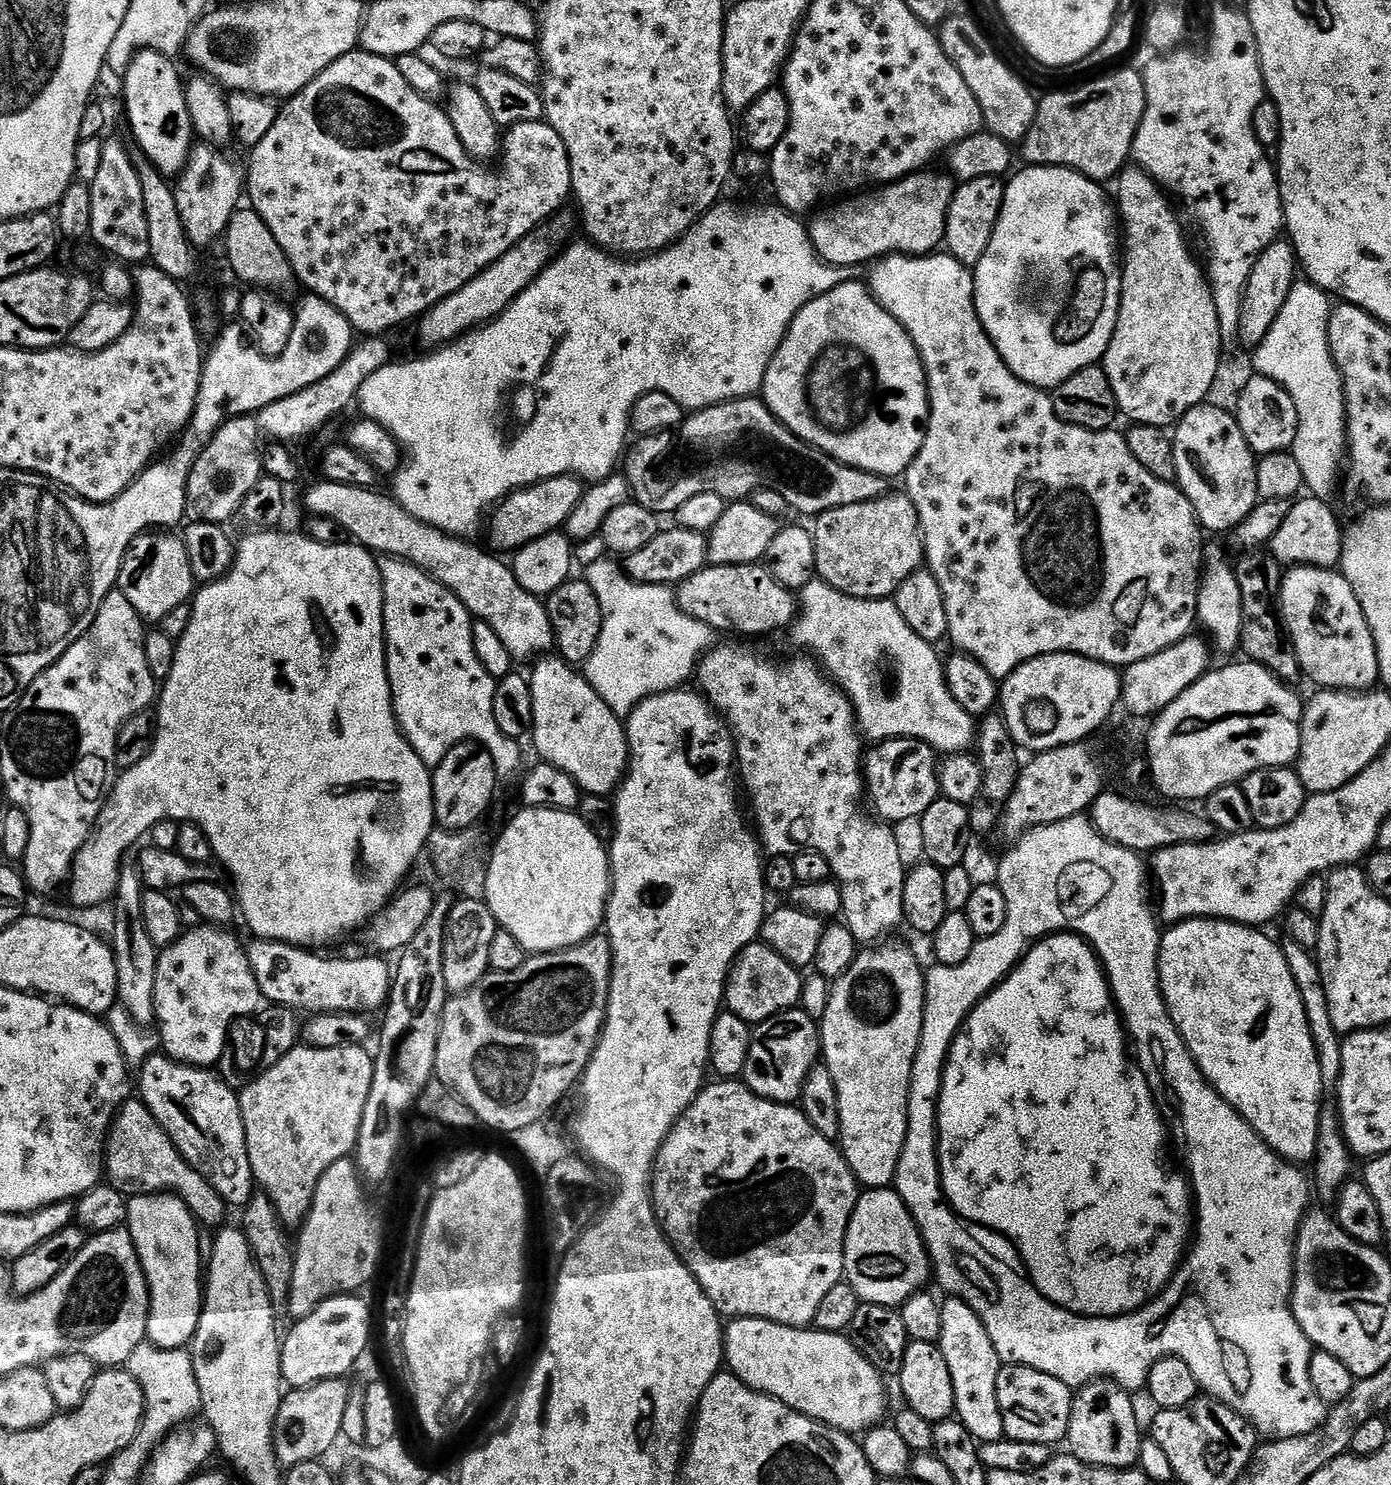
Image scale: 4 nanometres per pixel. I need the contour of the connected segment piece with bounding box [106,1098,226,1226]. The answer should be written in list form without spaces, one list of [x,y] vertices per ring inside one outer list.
[[[129,1098],[125,1100],[108,1134],[106,1172],[111,1183],[125,1190],[132,1187],[131,1191],[136,1194],[179,1196],[201,1225],[223,1225],[226,1211],[223,1198],[211,1179],[199,1167],[196,1169],[194,1165],[188,1164],[187,1158],[179,1150],[181,1151],[177,1141],[158,1122],[158,1118],[143,1099]]]

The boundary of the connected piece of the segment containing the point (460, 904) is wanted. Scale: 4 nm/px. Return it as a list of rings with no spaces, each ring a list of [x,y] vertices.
[[[460,898],[448,912],[448,929],[444,939],[444,969],[449,993],[469,992],[483,976],[487,976],[492,963],[490,950],[498,931],[496,915],[490,910],[487,899]]]

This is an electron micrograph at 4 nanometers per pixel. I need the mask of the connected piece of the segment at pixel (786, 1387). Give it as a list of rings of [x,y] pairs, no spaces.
[[[756,1316],[729,1319],[724,1329],[727,1367],[736,1373],[739,1380],[755,1388],[757,1393],[774,1396],[802,1414],[829,1424],[832,1428],[849,1434],[860,1434],[877,1427],[883,1421],[880,1419],[883,1418],[884,1407],[888,1404],[884,1397],[885,1377],[847,1335],[839,1336],[836,1330],[812,1331],[811,1327],[791,1328],[785,1324],[775,1324],[773,1320],[759,1320]]]

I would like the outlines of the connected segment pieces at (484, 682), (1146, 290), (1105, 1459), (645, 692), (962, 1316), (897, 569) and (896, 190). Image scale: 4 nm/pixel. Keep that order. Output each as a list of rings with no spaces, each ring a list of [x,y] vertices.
[[[384,556],[379,561],[380,577],[384,580],[384,630],[386,633],[386,643],[388,645],[388,674],[392,681],[392,703],[396,706],[396,718],[400,722],[400,730],[408,737],[413,750],[423,758],[424,763],[429,766],[439,765],[440,761],[448,755],[448,751],[455,748],[457,744],[462,744],[466,740],[475,740],[485,746],[491,746],[492,755],[497,758],[512,760],[516,756],[516,748],[511,739],[505,736],[497,722],[498,713],[498,680],[488,673],[486,665],[480,661],[480,656],[476,653],[476,636],[472,633],[472,622],[474,616],[468,611],[465,604],[457,598],[455,592],[449,590],[445,584],[441,584],[429,572],[425,572],[417,564],[412,564],[409,560],[401,560],[398,556]]]
[[[1139,166],[1125,167],[1124,171],[1118,177],[1120,185],[1116,188],[1116,196],[1120,199],[1120,208],[1118,204],[1118,216],[1128,227],[1128,268],[1123,269],[1122,279],[1124,281],[1124,291],[1120,298],[1120,317],[1116,323],[1116,333],[1108,347],[1108,353],[1105,354],[1102,367],[1108,373],[1110,382],[1114,386],[1116,400],[1120,404],[1120,411],[1126,417],[1129,416],[1132,422],[1136,424],[1149,424],[1155,428],[1167,429],[1180,421],[1187,412],[1194,406],[1205,403],[1210,388],[1214,385],[1215,376],[1218,374],[1219,362],[1221,359],[1221,341],[1220,334],[1220,314],[1221,309],[1214,302],[1212,297],[1212,285],[1206,279],[1205,269],[1196,265],[1196,260],[1192,257],[1192,252],[1188,249],[1188,244],[1184,241],[1184,232],[1180,229],[1180,224],[1176,221],[1176,216],[1172,213],[1172,208],[1168,205],[1168,200],[1163,196],[1161,185],[1157,184],[1143,168]]]
[[[1101,1378],[1075,1393],[1072,1402],[1072,1421],[1068,1427],[1067,1439],[1072,1440],[1075,1455],[1087,1464],[1098,1464],[1101,1468],[1130,1468],[1140,1459],[1140,1420],[1136,1417],[1136,1408],[1132,1405],[1133,1393],[1125,1388],[1118,1380]]]
[[[596,560],[586,573],[588,585],[598,594],[604,611],[604,629],[594,654],[588,659],[586,675],[596,693],[621,718],[631,714],[648,696],[679,689],[683,685],[680,683],[691,672],[693,675],[697,671],[701,657],[713,647],[714,635],[712,625],[697,619],[691,611],[683,612],[680,609],[680,604],[672,593],[675,591],[669,585],[648,584],[642,579],[633,578],[628,572],[627,574],[612,560]]]
[[[954,1296],[945,1301],[943,1332],[938,1344],[950,1366],[955,1384],[956,1414],[965,1431],[981,1443],[998,1441],[1004,1435],[1004,1415],[998,1404],[997,1380],[1003,1366],[1001,1353],[993,1344],[984,1320],[969,1302]]]
[[[889,494],[886,496],[879,496],[876,500],[870,502],[858,502],[850,506],[842,506],[841,508],[831,508],[828,512],[821,512],[819,516],[815,517],[814,535],[816,537],[816,570],[819,579],[823,580],[825,584],[835,588],[837,592],[845,592],[848,596],[857,596],[863,600],[887,600],[895,597],[896,592],[902,586],[902,582],[906,582],[906,578],[910,578],[914,573],[921,571],[922,565],[925,563],[926,557],[924,554],[924,534],[920,531],[920,515],[914,506],[914,502],[907,496],[907,494]]]
[[[932,171],[913,172],[911,176],[905,176],[903,180],[897,180],[894,184],[886,184],[875,190],[841,199],[825,212],[817,211],[812,224],[810,220],[810,235],[821,260],[838,268],[855,269],[856,264],[864,264],[867,260],[876,262],[889,254],[928,254],[939,249],[936,247],[939,244],[941,247],[946,240],[948,211],[953,198],[956,197],[958,184],[951,175],[943,176],[940,172]]]

